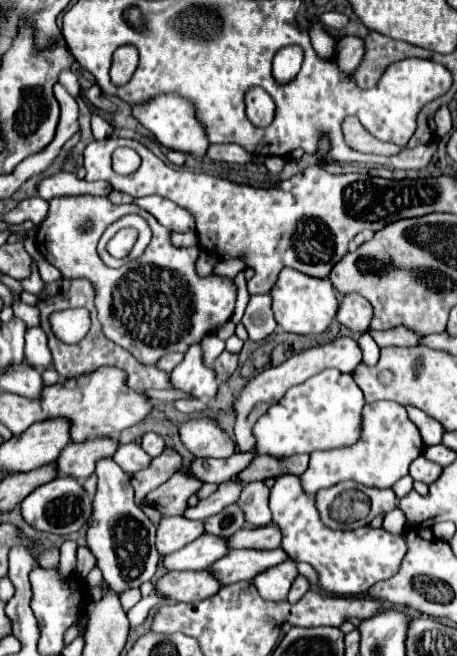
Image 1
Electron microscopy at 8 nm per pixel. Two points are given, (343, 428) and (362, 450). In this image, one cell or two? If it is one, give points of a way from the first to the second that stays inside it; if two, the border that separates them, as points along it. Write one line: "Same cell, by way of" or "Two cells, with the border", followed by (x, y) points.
Two cells, with the border (310, 454), (316, 450), (352, 446), (353, 443), (356, 443), (360, 437), (361, 413), (366, 403)

